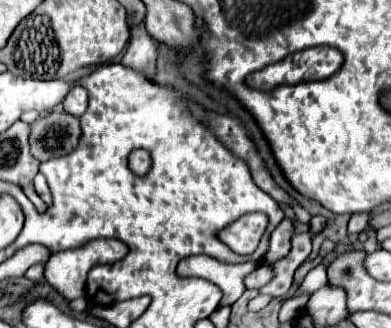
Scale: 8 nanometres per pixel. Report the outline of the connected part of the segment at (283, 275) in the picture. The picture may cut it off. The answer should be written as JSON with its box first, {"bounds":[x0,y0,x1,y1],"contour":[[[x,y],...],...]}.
{"bounds":[262,258,302,296],"contour":[[[280,258],[278,262],[272,264],[274,268],[274,278],[262,287],[264,294],[270,294],[270,296],[284,296],[290,286],[292,286],[292,276],[294,276],[294,270],[302,264],[302,262],[286,262],[286,258]]]}

